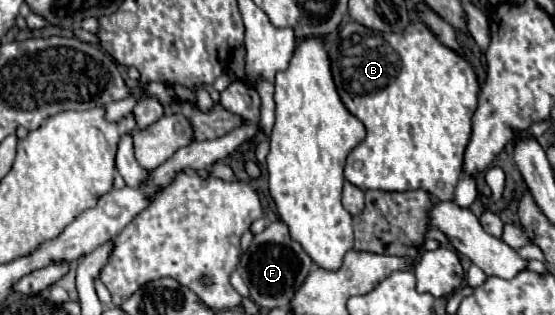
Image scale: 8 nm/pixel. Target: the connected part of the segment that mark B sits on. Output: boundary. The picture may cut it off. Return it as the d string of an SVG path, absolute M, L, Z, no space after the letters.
M419 19L411 21L403 33L369 31L367 27L349 21L339 31L337 49L333 45L329 47L329 61L343 105L367 131L365 141L347 157L345 179L363 191L423 189L441 201L451 201L471 135L471 117L477 109L479 83L471 63L439 43L433 31Z

